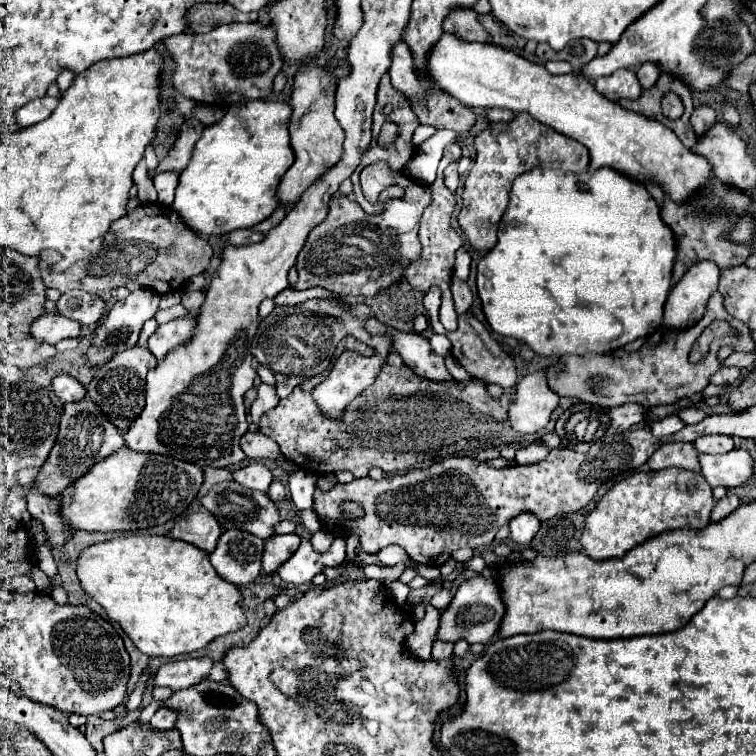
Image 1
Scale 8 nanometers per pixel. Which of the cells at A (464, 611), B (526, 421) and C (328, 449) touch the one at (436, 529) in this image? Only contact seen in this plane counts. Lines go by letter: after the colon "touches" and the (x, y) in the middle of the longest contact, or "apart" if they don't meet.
A: apart
B: apart
C: touches (399, 472)

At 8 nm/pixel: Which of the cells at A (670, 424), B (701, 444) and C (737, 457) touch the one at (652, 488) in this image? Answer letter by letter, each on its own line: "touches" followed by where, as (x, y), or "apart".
A: apart
B: apart
C: touches (706, 481)

